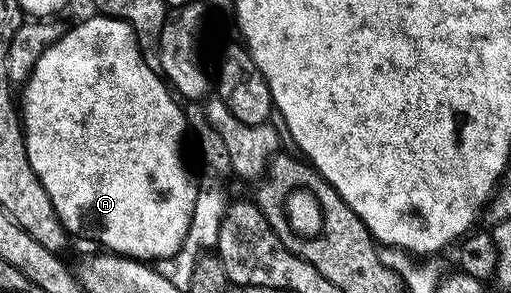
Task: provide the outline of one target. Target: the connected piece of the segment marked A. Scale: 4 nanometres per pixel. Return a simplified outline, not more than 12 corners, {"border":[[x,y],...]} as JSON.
{"border":[[120,18],[24,84],[67,234],[156,263],[199,186],[186,114]]}

